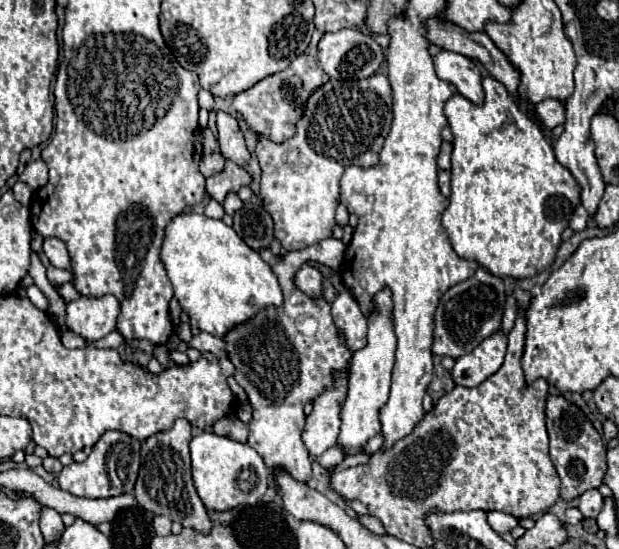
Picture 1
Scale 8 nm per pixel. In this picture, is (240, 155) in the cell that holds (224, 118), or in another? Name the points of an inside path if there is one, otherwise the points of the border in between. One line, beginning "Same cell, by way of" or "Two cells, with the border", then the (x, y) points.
Same cell, by way of (227, 148)

